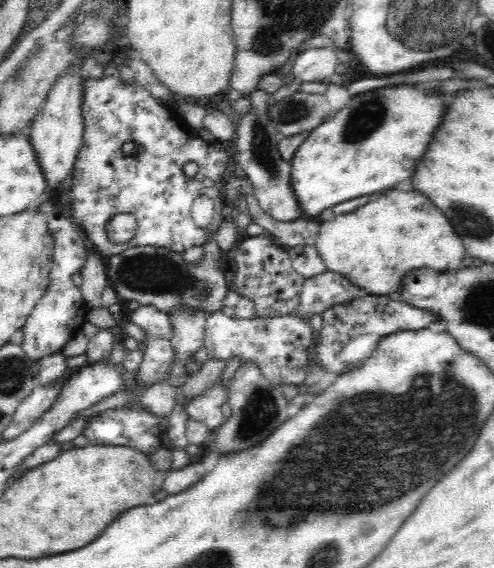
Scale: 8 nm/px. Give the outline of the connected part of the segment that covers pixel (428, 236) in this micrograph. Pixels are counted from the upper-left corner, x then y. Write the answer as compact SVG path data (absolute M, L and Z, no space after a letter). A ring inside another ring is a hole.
M390 191L376 201L370 201L368 205L356 209L347 214L334 216L319 227L319 234L315 248L322 258L325 269L345 277L352 286L363 289L368 295L390 295L400 293L402 281L406 273L412 269L430 267L438 272L456 271L464 257L462 241L456 237L452 225L448 219L420 193L402 193L402 191Z

